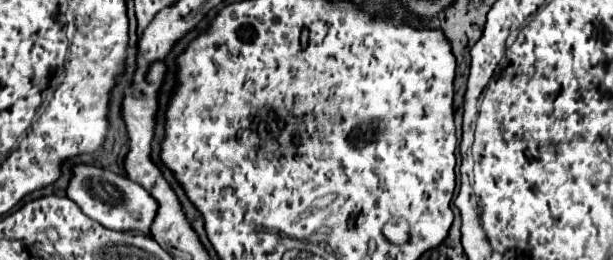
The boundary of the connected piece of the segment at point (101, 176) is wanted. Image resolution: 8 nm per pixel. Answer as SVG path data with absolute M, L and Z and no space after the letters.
M77 165L73 169L73 179L67 187L67 197L73 199L81 207L81 211L93 221L99 221L103 227L123 233L137 231L149 235L151 223L155 221L155 211L159 209L159 203L155 203L155 199L143 187L139 187L125 175L117 175L89 165Z

